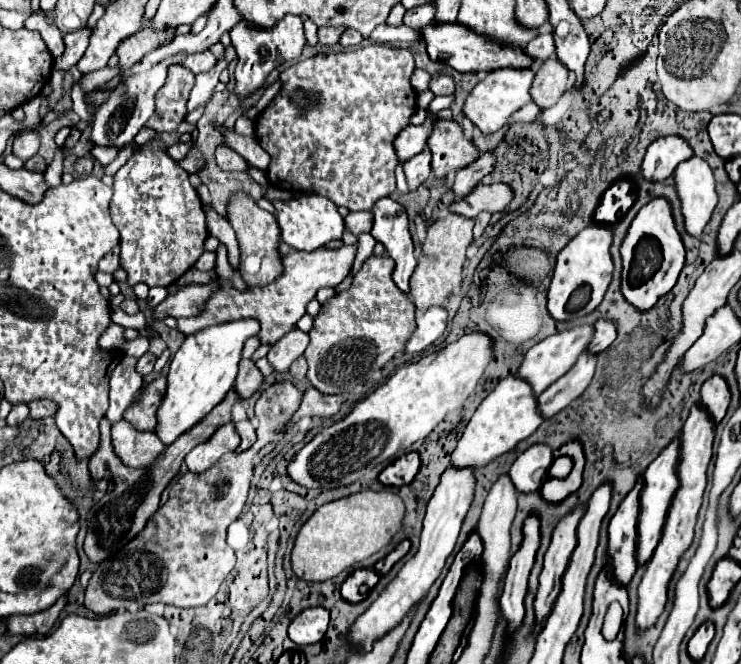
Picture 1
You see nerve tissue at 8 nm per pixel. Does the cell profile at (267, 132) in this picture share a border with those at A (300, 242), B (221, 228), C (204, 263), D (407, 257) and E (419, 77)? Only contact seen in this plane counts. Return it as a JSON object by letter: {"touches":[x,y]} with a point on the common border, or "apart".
{"A":{"touches":[326,198]},"B":"apart","C":"apart","D":{"touches":[378,199]},"E":{"touches":[410,81]}}

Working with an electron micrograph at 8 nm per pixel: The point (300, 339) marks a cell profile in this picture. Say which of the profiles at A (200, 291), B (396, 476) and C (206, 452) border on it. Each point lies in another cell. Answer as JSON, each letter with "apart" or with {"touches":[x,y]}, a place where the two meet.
{"A":"apart","B":"apart","C":"apart"}

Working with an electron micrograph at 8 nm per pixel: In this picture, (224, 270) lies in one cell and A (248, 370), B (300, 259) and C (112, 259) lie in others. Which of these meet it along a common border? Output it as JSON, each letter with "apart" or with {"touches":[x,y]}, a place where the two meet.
{"A":"apart","B":{"touches":[233,285]},"C":"apart"}

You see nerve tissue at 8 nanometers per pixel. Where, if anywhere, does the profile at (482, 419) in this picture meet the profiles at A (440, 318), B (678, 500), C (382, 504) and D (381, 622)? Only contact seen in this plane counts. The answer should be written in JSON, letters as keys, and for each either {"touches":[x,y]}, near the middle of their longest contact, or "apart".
{"A":"apart","B":"apart","C":"apart","D":{"touches":[461,469]}}

